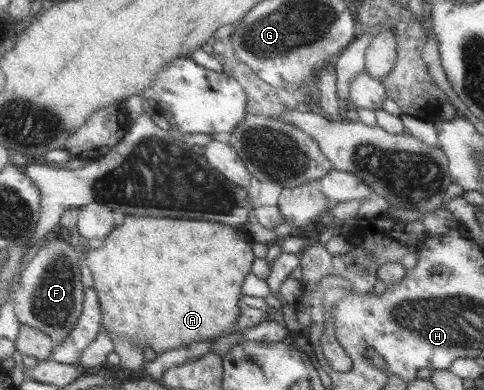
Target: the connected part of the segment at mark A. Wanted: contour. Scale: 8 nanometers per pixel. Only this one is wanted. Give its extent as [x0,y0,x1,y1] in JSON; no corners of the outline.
[82,214,253,371]

